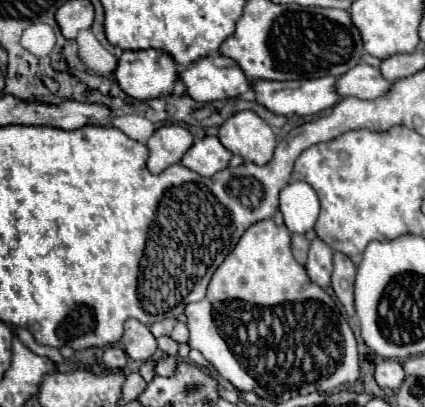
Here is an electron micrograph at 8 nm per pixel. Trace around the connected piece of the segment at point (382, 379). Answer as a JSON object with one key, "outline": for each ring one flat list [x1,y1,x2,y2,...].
{"outline":[[380,360,376,364,374,370,374,380,380,388,390,388,390,390,398,390,398,386,404,382,406,374,402,368,402,362,398,360]]}

